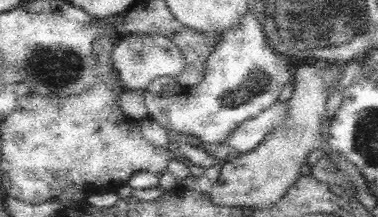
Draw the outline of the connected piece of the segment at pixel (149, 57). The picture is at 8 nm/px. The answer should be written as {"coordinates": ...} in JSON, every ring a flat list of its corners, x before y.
{"coordinates":[[127,35,123,40,118,40,111,52,113,69,118,74,118,80,124,88,144,91,155,78,159,76,177,76,182,74,187,67,187,59,169,38,161,35]]}

